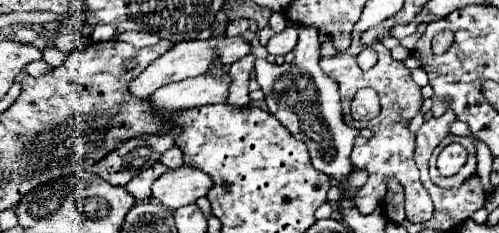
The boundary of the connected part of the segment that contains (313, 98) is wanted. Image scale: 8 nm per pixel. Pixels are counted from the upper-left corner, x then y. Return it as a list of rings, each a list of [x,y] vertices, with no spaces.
[[[300,29],[298,45],[294,49],[292,63],[270,63],[266,59],[256,59],[256,83],[266,95],[268,109],[278,121],[296,137],[308,145],[310,159],[314,167],[328,177],[342,181],[352,171],[350,151],[354,145],[354,137],[358,131],[344,125],[342,121],[342,107],[336,81],[328,79],[320,65],[320,41],[318,31],[314,29]]]

